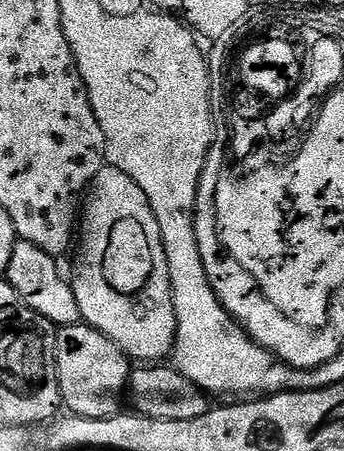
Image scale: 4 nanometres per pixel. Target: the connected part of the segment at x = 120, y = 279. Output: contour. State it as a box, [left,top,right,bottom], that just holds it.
[70,164,177,363]

